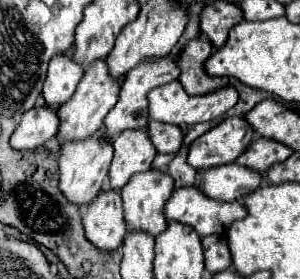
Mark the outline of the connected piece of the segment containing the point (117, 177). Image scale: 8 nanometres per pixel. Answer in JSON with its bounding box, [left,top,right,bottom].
[109,128,157,190]

